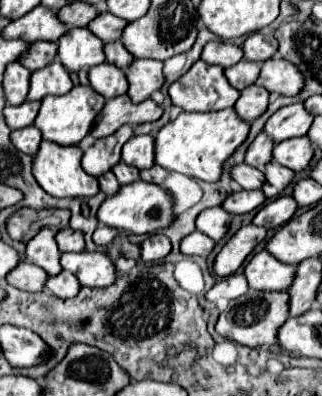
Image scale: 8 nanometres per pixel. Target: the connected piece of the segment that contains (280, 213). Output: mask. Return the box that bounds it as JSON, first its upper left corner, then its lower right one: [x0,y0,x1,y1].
[253,196,297,228]

